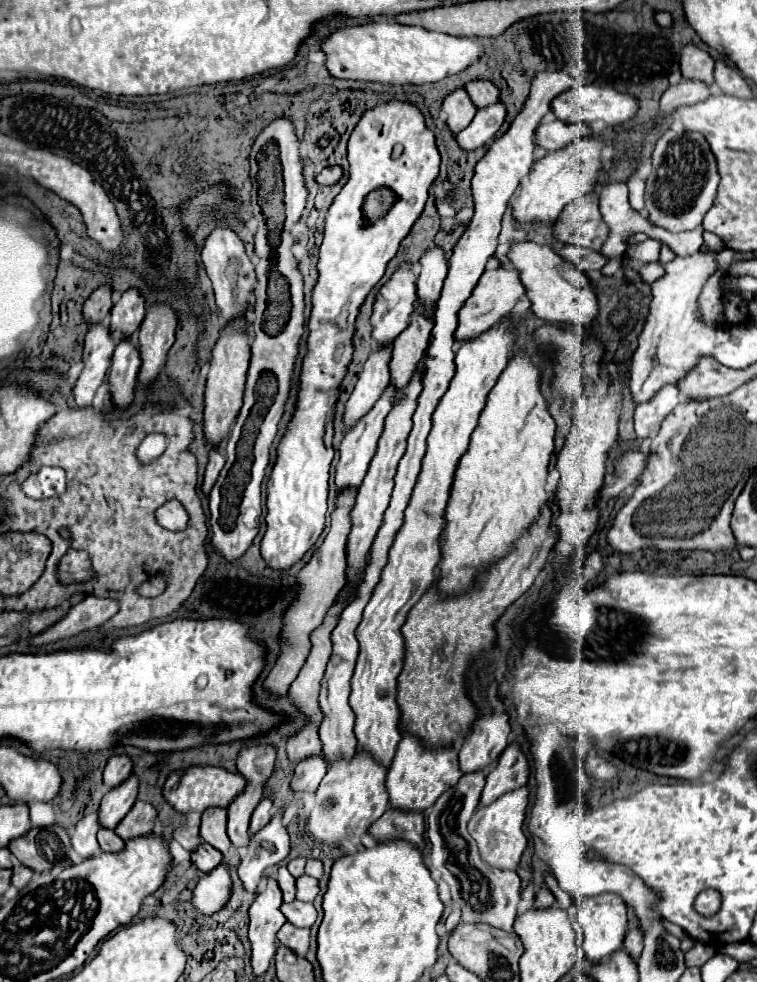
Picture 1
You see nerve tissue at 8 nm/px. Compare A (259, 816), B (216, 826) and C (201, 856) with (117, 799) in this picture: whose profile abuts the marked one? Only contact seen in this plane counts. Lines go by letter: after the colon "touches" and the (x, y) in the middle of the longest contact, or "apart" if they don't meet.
A: apart
B: apart
C: apart

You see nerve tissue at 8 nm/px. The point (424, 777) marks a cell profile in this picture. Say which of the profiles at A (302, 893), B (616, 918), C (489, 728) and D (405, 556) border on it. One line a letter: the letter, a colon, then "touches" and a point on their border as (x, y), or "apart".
A: apart
B: apart
C: touches (458, 762)
D: touches (395, 752)

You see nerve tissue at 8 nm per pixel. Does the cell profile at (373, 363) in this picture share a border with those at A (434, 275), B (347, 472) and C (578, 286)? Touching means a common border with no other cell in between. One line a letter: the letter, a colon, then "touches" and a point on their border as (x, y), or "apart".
A: apart
B: touches (371, 408)
C: apart

